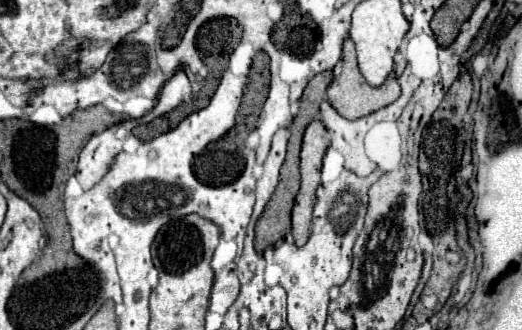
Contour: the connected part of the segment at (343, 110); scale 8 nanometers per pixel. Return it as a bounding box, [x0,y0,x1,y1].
[328,39,400,119]

